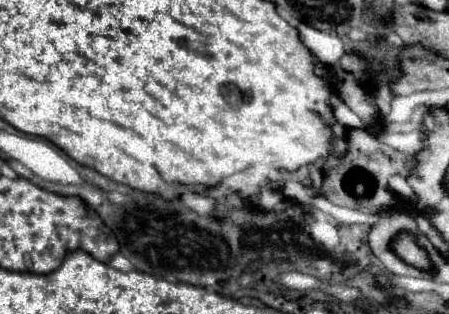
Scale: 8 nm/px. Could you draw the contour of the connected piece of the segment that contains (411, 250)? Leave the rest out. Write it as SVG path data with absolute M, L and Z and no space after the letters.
M400 234L400 236L396 238L396 242L394 242L394 250L396 250L396 254L398 254L404 262L408 262L408 264L412 264L412 266L416 266L416 268L430 268L426 250L420 248L420 246L414 242L412 236Z

